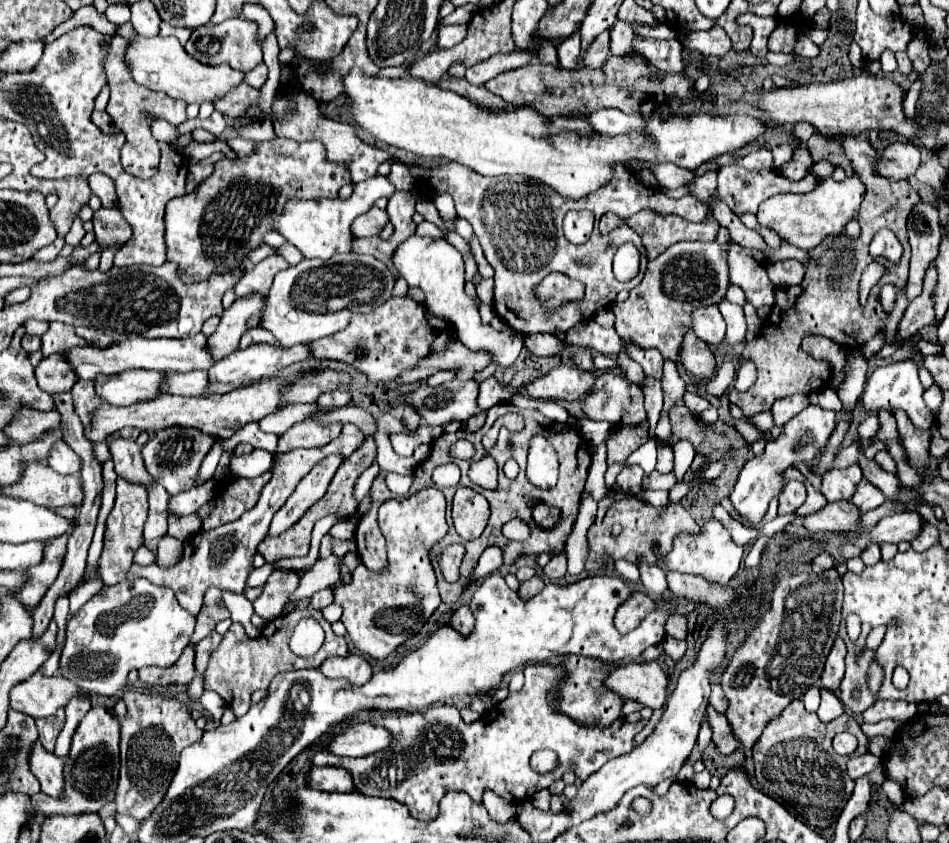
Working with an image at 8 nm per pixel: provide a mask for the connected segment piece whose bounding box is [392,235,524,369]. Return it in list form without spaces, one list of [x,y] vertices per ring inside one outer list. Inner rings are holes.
[[[412,235],[410,239],[400,243],[398,249],[392,253],[392,263],[410,287],[420,287],[424,291],[426,307],[430,311],[442,315],[442,319],[450,319],[450,323],[456,325],[460,335],[458,341],[462,345],[466,345],[470,351],[486,351],[490,355],[490,363],[502,369],[510,367],[518,359],[518,353],[524,347],[524,335],[518,335],[510,329],[504,329],[500,333],[480,323],[478,307],[464,293],[464,261],[454,245],[450,245],[444,238],[431,239]]]

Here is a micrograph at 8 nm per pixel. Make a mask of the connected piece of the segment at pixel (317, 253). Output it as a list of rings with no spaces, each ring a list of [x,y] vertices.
[[[376,175],[357,183],[350,199],[336,197],[336,199],[320,199],[320,201],[290,201],[282,217],[278,217],[278,223],[274,223],[274,229],[280,231],[290,243],[294,243],[308,259],[312,257],[330,259],[340,253],[350,253],[354,241],[354,235],[350,231],[352,221],[364,215],[379,198],[390,198],[395,190],[386,177]]]

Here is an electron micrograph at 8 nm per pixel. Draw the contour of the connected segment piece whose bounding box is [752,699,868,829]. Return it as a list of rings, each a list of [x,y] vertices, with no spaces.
[[[796,699],[790,703],[790,707],[786,707],[778,719],[772,719],[772,723],[766,725],[762,737],[752,747],[758,789],[788,805],[812,827],[830,827],[842,813],[852,789],[852,781],[848,781],[846,773],[848,757],[842,757],[832,749],[834,735],[842,731],[850,731],[858,739],[858,749],[854,755],[864,755],[868,737],[862,733],[852,715],[844,713],[832,723],[822,723],[816,713],[806,711],[802,701]]]

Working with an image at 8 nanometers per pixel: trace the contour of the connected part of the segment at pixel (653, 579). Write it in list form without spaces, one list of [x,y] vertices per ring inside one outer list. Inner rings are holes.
[[[640,563],[640,575],[642,575],[642,583],[648,591],[650,597],[654,599],[660,599],[664,597],[664,593],[668,591],[668,581],[666,581],[666,575],[662,571],[658,571],[656,565],[646,565],[646,563]]]

